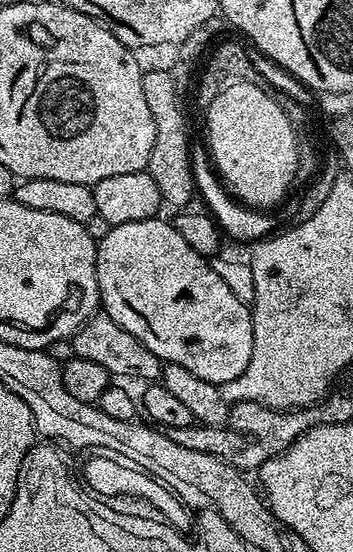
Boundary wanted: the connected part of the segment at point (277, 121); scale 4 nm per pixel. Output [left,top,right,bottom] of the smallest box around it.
[206,82,297,210]

